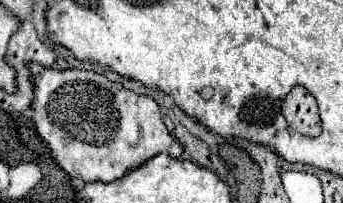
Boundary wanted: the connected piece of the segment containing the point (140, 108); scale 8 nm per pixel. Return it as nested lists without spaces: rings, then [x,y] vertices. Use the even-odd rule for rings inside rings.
[[[35,62],[29,64],[29,70],[35,86],[35,128],[49,144],[55,162],[71,178],[79,178],[83,182],[113,182],[161,152],[181,158],[183,146],[169,134],[153,98],[127,90],[123,84],[111,82],[89,70],[59,72]]]

